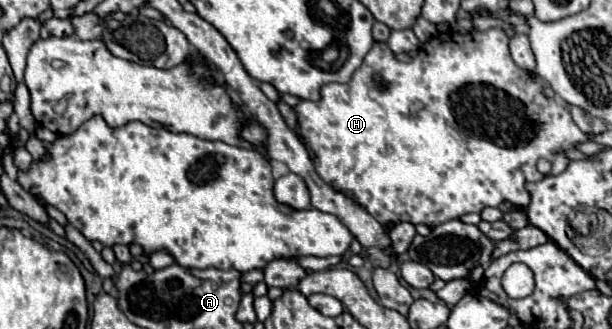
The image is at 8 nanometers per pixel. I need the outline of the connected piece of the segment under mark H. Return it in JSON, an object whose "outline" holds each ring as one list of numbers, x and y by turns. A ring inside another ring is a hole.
{"outline":[[487,29,487,31,469,31,469,33,459,33,459,31,447,31,447,33,437,33,431,37,427,43,423,43,417,51,415,57,409,61,397,61,389,47,385,43,375,43,373,49,367,53,363,65,353,73,351,81,345,85,331,83,321,89,321,99,319,101,301,101,295,111,297,111,297,123,299,123,299,133,305,137,307,147,313,149,315,153,315,169,319,177,333,189,341,189,341,193,349,193,357,205,365,205,385,229,389,229,387,223,399,225,399,223,411,223,411,225,427,225,429,229,449,221,449,219,459,219,467,213,481,213,485,207,499,207,503,201,513,203,517,209,525,211,529,207,529,191,525,189,525,183,541,181,543,175,537,171,535,163,537,159,547,159,551,161,553,169,551,175,559,175,567,169,571,159,565,155,567,149,575,149,579,143,591,141,587,133,583,133,571,113,565,109,565,105,553,97,547,97,543,93,543,83,535,81,537,77,525,69,521,69,511,53,509,53,509,35,503,29],[375,77,381,77,381,83,375,81],[377,205,383,209,383,215,377,215]]}

